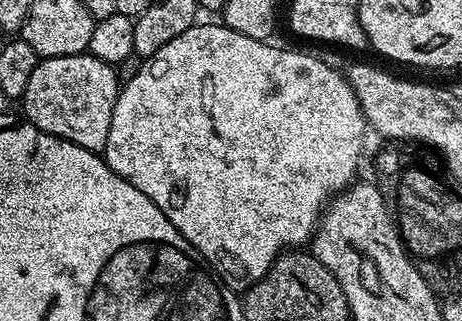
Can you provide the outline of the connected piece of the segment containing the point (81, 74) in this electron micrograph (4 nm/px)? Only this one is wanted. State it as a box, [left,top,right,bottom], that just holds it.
[21,55,120,153]

